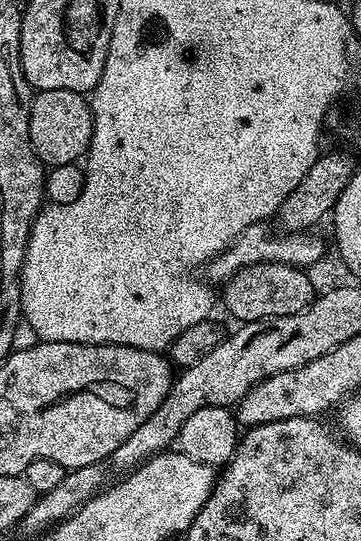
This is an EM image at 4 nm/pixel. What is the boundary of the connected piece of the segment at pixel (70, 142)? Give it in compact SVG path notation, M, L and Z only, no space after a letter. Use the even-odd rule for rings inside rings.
M38 91L31 105L31 145L46 168L84 160L93 136L93 108L80 91Z

